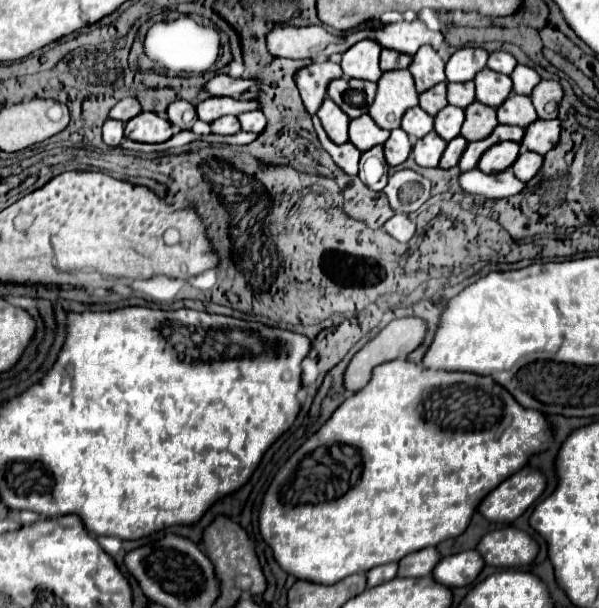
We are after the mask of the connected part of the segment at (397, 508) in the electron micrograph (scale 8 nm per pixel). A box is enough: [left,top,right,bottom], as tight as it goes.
[259,359,553,583]

